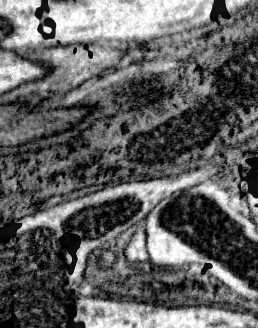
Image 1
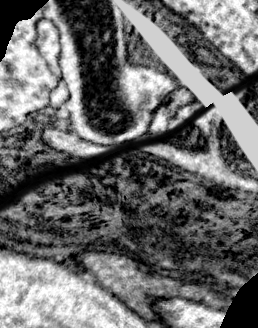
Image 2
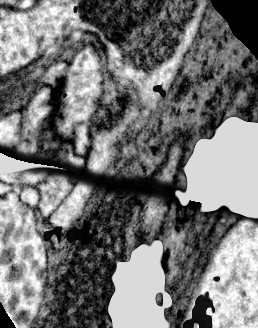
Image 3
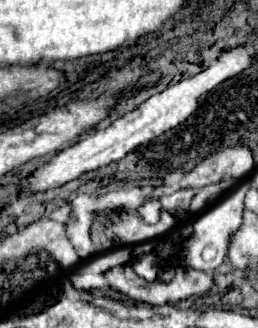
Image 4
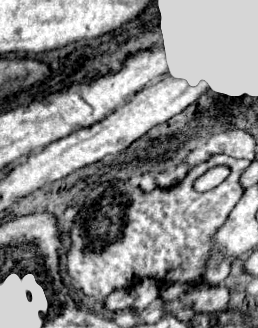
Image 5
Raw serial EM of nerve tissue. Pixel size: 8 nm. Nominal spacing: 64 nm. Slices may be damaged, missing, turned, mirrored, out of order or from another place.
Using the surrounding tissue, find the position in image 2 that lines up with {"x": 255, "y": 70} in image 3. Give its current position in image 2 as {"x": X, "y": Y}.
{"x": 254, "y": 255}

